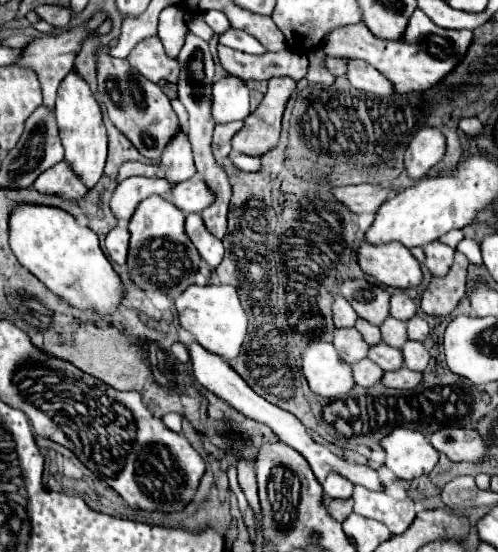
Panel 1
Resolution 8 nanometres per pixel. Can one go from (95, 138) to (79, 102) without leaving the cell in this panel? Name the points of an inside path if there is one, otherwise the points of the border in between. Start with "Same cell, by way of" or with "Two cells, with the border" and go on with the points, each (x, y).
Same cell, by way of (92, 139)

